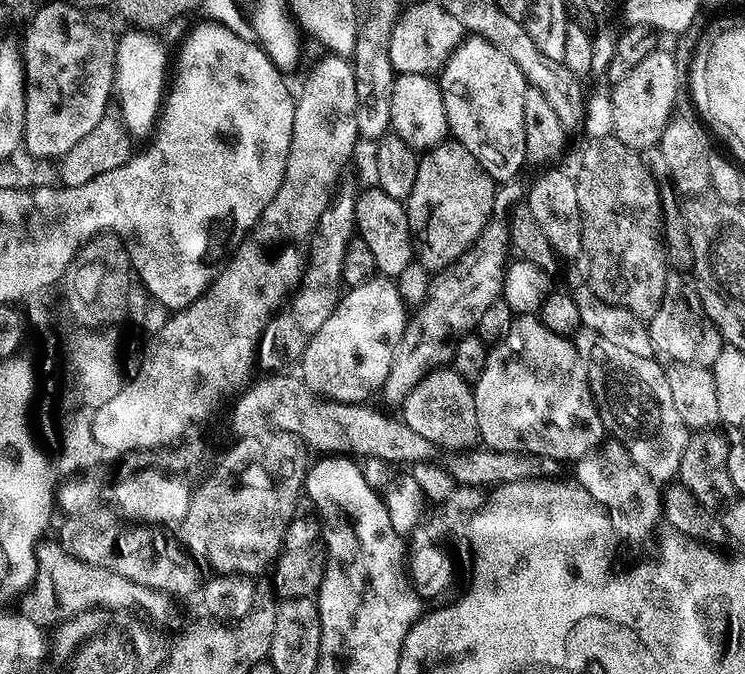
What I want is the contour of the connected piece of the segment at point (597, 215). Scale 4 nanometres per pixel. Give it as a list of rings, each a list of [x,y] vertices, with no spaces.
[[[605,134],[605,136],[594,137],[585,146],[584,153],[580,156],[580,169],[574,172],[574,179],[578,190],[578,210],[582,218],[582,250],[580,256],[582,261],[584,260],[584,272],[588,275],[587,287],[592,288],[594,294],[598,294],[598,298],[602,298],[614,306],[622,306],[622,310],[630,310],[630,314],[641,318],[651,318],[662,302],[662,294],[666,290],[666,278],[670,275],[670,268],[668,268],[670,257],[664,253],[662,239],[662,203],[660,204],[660,192],[656,189],[657,177],[648,169],[641,153],[634,151],[630,146],[626,146],[622,142],[618,142],[616,136]]]

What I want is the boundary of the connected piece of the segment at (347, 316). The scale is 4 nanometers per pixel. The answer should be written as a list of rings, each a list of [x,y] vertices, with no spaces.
[[[377,274],[371,280],[348,288],[337,299],[330,318],[307,337],[304,361],[300,364],[305,389],[335,403],[371,401],[371,396],[388,383],[394,351],[393,345],[388,345],[388,336],[399,338],[404,333],[405,323],[406,305],[398,294],[395,279]]]

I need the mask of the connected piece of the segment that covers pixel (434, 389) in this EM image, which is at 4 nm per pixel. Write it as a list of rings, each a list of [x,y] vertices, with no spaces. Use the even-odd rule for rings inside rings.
[[[437,366],[432,371],[425,374],[422,382],[413,384],[408,389],[408,395],[403,397],[404,414],[402,420],[410,426],[410,430],[422,434],[426,442],[435,444],[437,449],[445,453],[466,452],[475,449],[481,443],[480,431],[478,430],[478,414],[474,406],[474,394],[472,393],[473,385],[464,380],[450,366]]]

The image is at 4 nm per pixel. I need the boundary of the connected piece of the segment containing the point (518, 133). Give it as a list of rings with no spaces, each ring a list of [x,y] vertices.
[[[469,35],[444,63],[438,76],[451,139],[461,144],[491,180],[512,182],[526,164],[522,102],[529,88],[522,70],[486,38]]]

